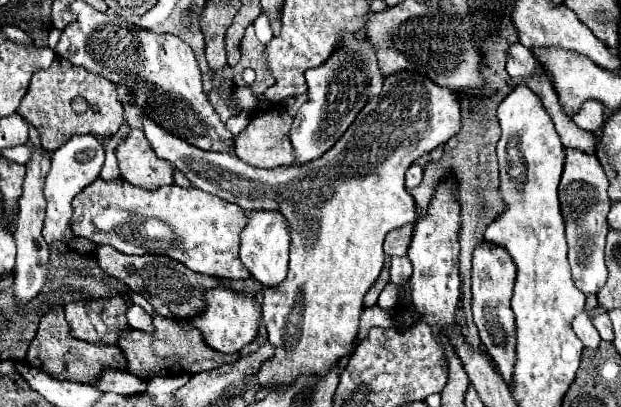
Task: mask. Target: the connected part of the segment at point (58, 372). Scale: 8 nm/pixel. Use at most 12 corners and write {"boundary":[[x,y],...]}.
{"boundary":[[64,305],[32,339],[30,367],[90,383],[104,367],[126,369],[116,345],[70,335]]}

